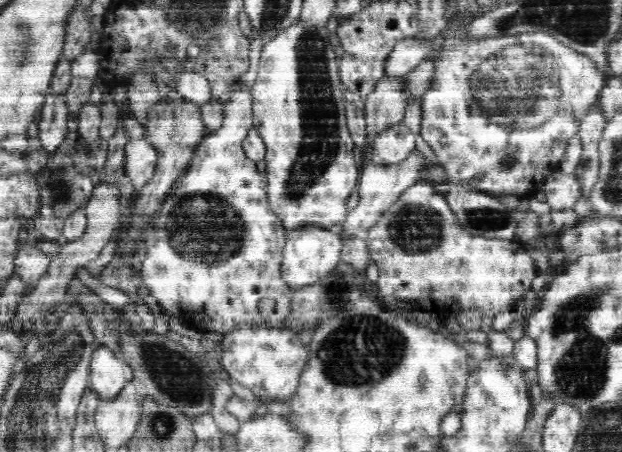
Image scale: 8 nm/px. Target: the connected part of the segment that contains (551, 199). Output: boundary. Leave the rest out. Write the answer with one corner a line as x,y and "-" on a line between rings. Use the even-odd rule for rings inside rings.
561,170
552,172
544,180
541,190
546,195
546,203
554,210
568,210
582,197
581,184
576,174
564,174

